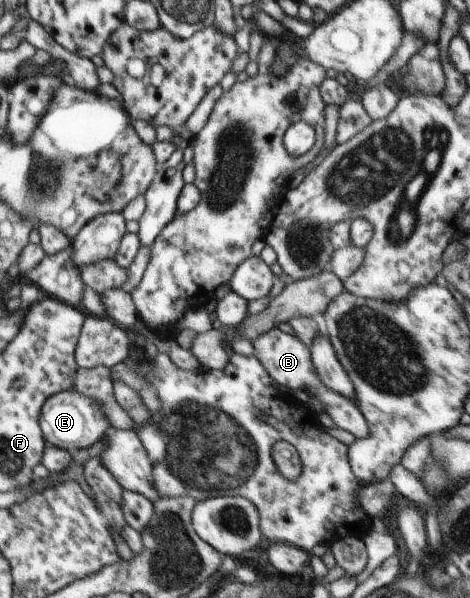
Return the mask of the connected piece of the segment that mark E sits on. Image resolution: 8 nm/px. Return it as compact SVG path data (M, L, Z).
M73 389L48 397L41 406L38 422L44 441L70 453L91 447L105 435L106 429L111 427L100 403Z

